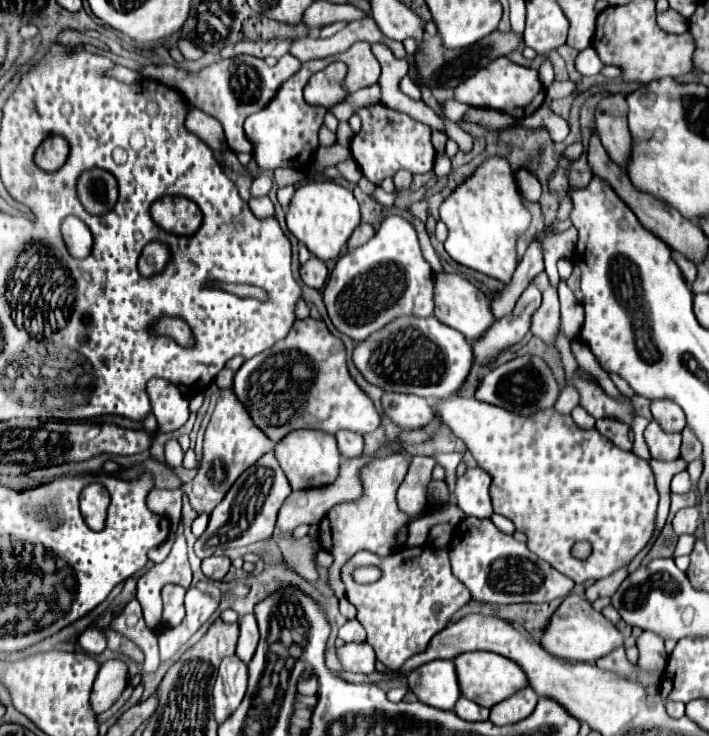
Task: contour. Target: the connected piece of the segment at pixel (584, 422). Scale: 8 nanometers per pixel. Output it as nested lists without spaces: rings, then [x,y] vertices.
[[[575,407],[573,413],[571,413],[571,417],[573,417],[573,421],[575,421],[579,427],[585,427],[585,429],[595,427],[593,417],[589,417],[589,413],[587,413],[583,407]]]

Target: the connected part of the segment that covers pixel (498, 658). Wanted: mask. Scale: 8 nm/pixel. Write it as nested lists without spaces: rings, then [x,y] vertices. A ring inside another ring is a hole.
[[[471,651],[471,653],[457,655],[453,661],[457,667],[461,695],[475,701],[481,707],[491,709],[499,701],[505,701],[507,697],[515,695],[517,691],[529,687],[529,681],[527,681],[527,675],[523,673],[523,669],[517,663],[513,663],[511,659],[505,659],[503,655],[497,655],[491,651]]]

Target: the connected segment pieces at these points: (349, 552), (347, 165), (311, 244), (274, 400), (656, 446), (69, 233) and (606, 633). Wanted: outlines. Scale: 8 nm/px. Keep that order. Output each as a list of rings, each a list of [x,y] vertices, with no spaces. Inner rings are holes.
[[[391,453],[387,459],[375,459],[367,463],[359,477],[363,483],[363,495],[357,501],[335,505],[319,525],[319,539],[325,551],[333,553],[335,561],[347,563],[357,551],[373,551],[377,555],[389,555],[395,551],[395,533],[409,523],[407,515],[399,511],[395,493],[407,473],[407,461],[399,453]]]
[[[349,159],[349,161],[345,161],[345,163],[339,163],[339,165],[335,165],[335,167],[337,167],[337,171],[341,173],[341,177],[343,177],[345,181],[353,183],[353,185],[363,177],[359,165],[357,165],[353,159]]]
[[[311,181],[295,191],[295,197],[287,211],[289,231],[307,245],[307,249],[321,261],[329,261],[341,255],[345,243],[349,241],[353,229],[361,223],[359,203],[355,195],[333,181]]]
[[[311,317],[297,321],[297,325],[293,325],[293,333],[289,333],[285,341],[279,341],[277,345],[273,345],[273,349],[247,359],[241,365],[241,369],[235,373],[233,391],[237,399],[243,403],[243,407],[249,411],[253,423],[273,443],[279,443],[287,433],[295,429],[315,429],[315,431],[325,431],[331,435],[335,435],[341,429],[347,429],[347,431],[365,435],[365,433],[373,433],[381,423],[381,417],[373,401],[349,375],[347,351],[343,341],[331,335],[331,331],[327,329],[323,321],[317,321]]]
[[[657,421],[647,425],[645,441],[649,445],[653,459],[673,461],[681,455],[681,433],[667,433],[661,429],[661,425]]]
[[[68,216],[64,219],[61,226],[61,233],[67,249],[73,257],[87,257],[91,253],[93,247],[93,235],[89,231],[89,227],[76,216]]]
[[[571,593],[563,599],[557,613],[553,613],[553,621],[549,621],[549,629],[545,629],[545,641],[541,641],[541,645],[555,657],[595,663],[617,647],[623,647],[623,633],[599,611],[595,611],[593,605],[585,601],[585,597]]]

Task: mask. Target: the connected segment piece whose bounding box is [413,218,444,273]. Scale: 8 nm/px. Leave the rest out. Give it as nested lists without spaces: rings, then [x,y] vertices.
[[[414,218],[413,226],[417,232],[423,256],[425,257],[426,261],[431,265],[433,272],[434,273],[444,272],[440,259],[437,256],[430,242],[429,236],[426,232],[425,224],[420,222],[418,219]]]

